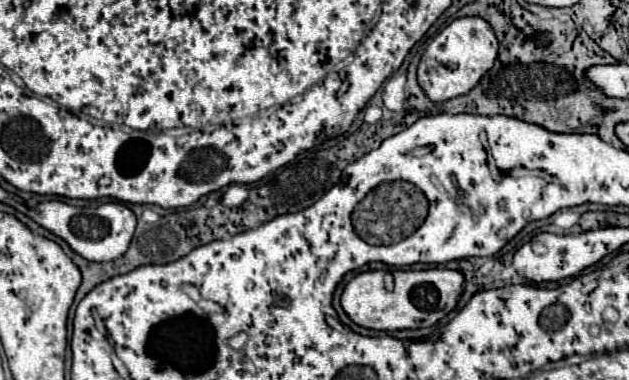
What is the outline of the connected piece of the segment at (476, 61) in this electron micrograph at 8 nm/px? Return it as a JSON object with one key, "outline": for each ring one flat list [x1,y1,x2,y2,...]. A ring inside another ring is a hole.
{"outline":[[466,16,446,26,426,48,418,64,418,84,432,102,444,102,472,90,492,68,498,56,498,40,492,26,480,16]]}

